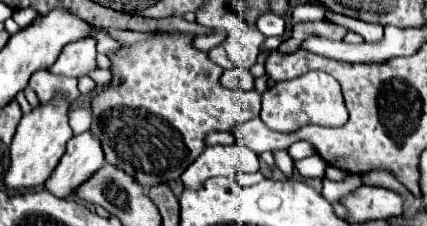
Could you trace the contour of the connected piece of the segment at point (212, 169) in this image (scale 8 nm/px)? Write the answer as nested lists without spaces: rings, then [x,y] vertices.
[[[213,145],[205,147],[203,153],[185,169],[181,175],[183,185],[189,189],[199,189],[209,177],[235,177],[237,171],[253,173],[259,169],[259,159],[245,145]]]

